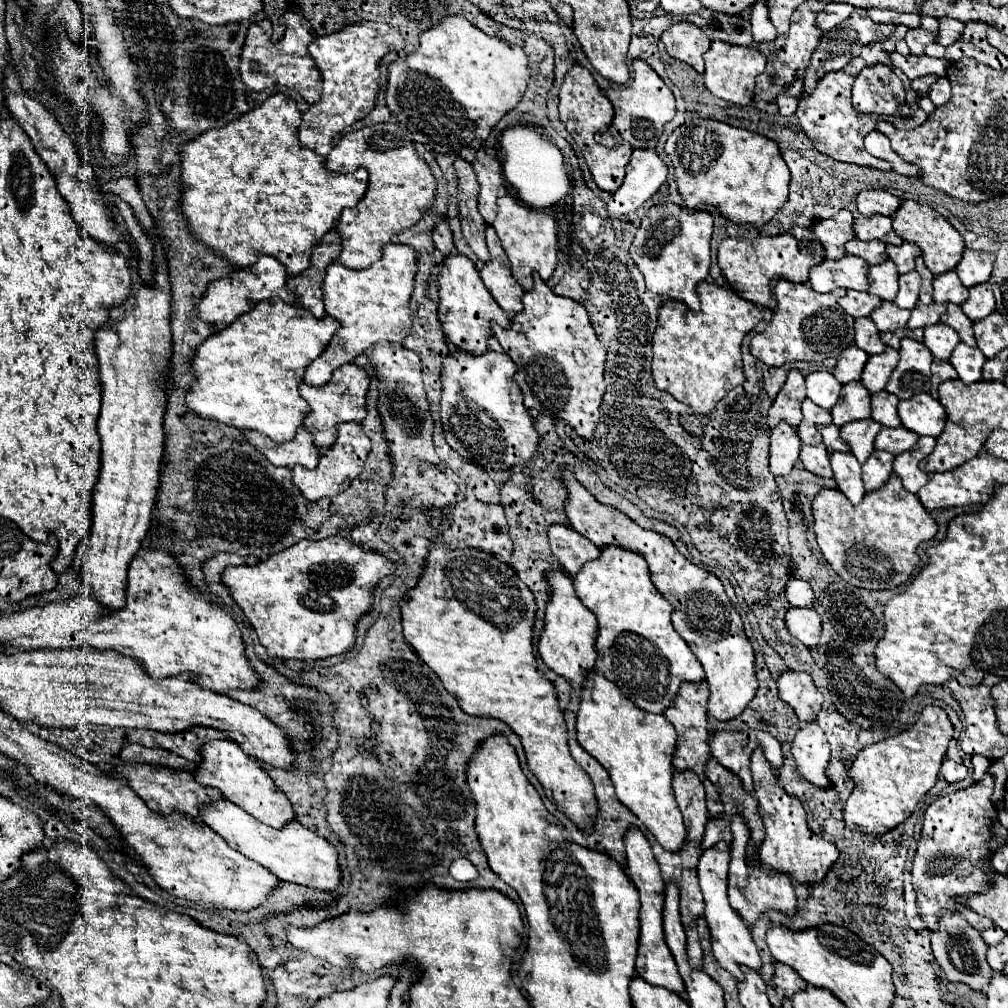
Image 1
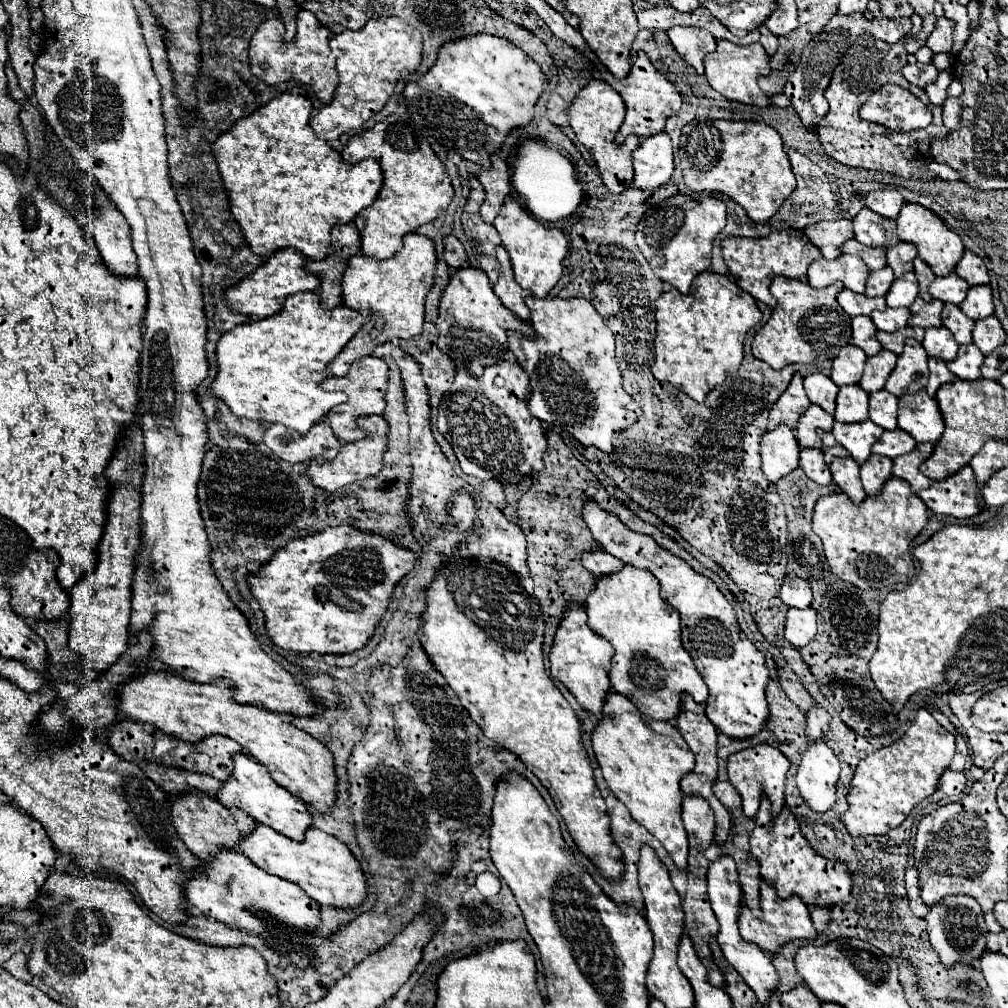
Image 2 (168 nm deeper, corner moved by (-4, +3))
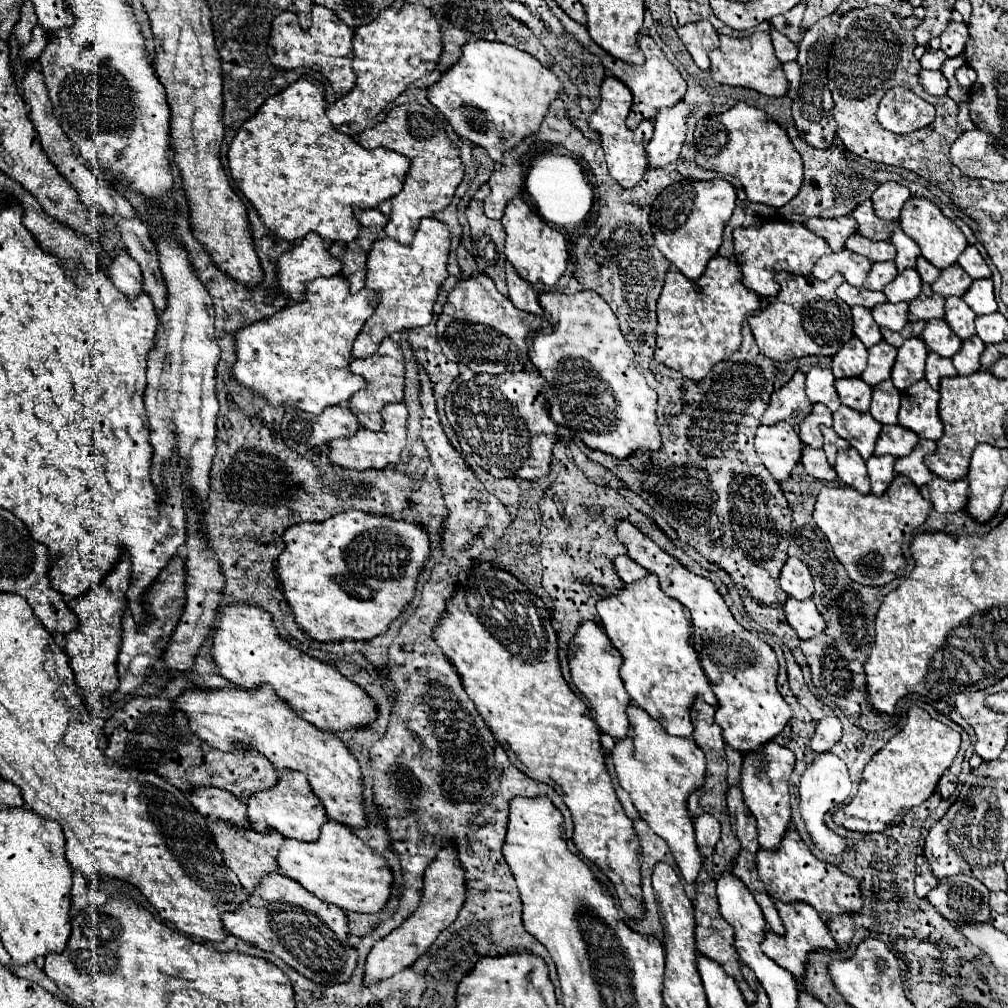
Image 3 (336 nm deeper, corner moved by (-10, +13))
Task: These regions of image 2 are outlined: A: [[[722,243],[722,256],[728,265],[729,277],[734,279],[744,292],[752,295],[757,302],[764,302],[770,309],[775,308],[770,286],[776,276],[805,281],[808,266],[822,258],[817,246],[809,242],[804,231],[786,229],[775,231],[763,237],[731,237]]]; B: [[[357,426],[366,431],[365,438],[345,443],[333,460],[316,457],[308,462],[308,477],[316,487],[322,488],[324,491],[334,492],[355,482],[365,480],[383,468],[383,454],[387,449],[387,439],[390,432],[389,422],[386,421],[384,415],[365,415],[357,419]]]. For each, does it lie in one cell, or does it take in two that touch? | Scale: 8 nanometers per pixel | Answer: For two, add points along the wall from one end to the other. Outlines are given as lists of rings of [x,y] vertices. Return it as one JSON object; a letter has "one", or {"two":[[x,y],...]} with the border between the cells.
{"A":"one","B":"one"}

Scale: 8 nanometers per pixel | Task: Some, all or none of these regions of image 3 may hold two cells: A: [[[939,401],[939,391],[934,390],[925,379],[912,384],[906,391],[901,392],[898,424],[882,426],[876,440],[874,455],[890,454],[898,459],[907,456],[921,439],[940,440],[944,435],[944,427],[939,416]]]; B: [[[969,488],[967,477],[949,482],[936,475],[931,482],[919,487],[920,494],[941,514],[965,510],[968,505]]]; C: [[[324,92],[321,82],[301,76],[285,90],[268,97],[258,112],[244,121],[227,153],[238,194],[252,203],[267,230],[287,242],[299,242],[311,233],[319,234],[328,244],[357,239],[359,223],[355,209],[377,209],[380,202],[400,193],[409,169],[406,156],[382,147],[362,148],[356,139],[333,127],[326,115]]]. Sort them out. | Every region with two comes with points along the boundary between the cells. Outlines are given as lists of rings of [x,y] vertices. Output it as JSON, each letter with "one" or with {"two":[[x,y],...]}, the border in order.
{"A":{"two":[[898,424],[914,431],[921,438]]},"B":"one","C":"one"}

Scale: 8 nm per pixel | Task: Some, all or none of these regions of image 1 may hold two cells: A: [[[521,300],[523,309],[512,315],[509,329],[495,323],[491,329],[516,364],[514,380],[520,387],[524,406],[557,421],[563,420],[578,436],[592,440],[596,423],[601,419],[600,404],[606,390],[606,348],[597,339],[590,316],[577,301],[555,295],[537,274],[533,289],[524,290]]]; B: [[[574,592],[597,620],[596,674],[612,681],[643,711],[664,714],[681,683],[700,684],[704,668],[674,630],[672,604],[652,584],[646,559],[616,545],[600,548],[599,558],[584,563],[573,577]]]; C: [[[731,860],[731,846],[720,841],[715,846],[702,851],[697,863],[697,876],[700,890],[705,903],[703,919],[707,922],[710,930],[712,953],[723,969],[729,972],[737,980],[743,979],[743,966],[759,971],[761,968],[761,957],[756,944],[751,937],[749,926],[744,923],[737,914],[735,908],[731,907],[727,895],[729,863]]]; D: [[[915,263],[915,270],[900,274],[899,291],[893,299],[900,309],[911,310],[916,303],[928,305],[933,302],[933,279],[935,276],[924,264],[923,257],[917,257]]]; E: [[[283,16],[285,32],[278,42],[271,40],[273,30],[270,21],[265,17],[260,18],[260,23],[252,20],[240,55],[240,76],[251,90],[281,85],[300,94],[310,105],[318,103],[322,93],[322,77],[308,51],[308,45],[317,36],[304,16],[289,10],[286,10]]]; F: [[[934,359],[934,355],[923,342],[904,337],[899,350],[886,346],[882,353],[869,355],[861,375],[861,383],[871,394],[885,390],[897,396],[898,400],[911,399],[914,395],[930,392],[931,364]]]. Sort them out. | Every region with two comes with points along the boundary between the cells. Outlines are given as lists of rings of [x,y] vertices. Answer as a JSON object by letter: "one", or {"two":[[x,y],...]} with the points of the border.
{"A":"one","B":"one","C":"one","D":{"two":[[914,270],[920,277],[918,289],[919,302]]},"E":"one","F":{"two":[[899,350],[897,364],[889,376],[884,387],[885,389]]}}

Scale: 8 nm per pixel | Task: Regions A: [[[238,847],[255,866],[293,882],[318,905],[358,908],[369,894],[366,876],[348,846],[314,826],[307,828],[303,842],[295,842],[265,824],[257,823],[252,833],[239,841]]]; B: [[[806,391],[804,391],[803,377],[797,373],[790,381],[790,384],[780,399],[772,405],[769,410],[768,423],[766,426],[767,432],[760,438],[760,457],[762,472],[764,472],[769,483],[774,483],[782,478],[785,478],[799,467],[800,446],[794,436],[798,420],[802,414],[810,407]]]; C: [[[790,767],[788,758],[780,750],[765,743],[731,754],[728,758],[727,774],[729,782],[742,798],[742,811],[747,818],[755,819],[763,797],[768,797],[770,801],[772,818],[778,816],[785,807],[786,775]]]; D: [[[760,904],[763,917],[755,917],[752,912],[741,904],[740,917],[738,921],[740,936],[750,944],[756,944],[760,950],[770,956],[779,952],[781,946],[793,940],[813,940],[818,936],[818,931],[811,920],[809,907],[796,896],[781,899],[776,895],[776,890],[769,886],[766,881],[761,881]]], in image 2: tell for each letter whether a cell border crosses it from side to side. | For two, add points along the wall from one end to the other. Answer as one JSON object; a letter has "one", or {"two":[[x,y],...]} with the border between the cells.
{"A":"one","B":{"two":[[793,430],[787,425],[780,423],[767,431]]},"C":"one","D":"one"}

